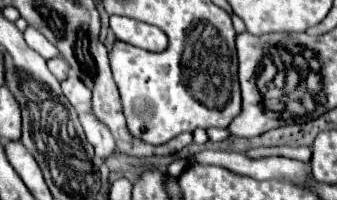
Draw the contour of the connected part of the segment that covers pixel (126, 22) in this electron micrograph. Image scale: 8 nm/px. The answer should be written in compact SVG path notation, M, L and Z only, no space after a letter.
M110 16L110 28L118 40L124 40L150 52L160 52L166 46L166 36L156 26L136 22L134 18Z

